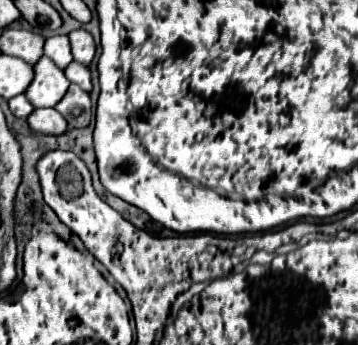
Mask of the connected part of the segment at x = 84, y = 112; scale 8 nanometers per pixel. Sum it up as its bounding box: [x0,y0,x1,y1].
[56,84,92,128]

